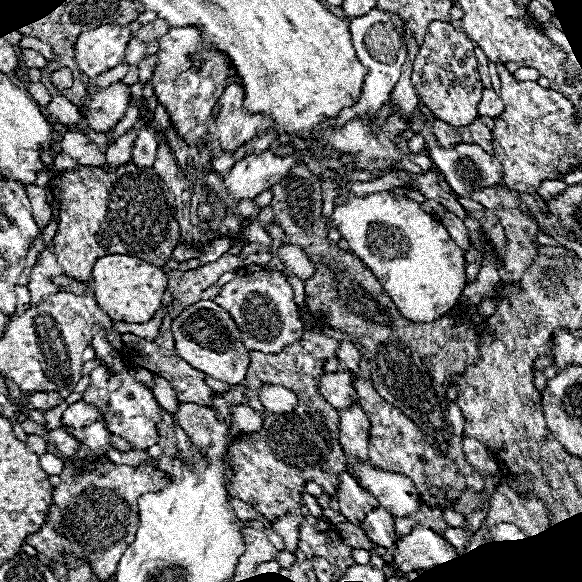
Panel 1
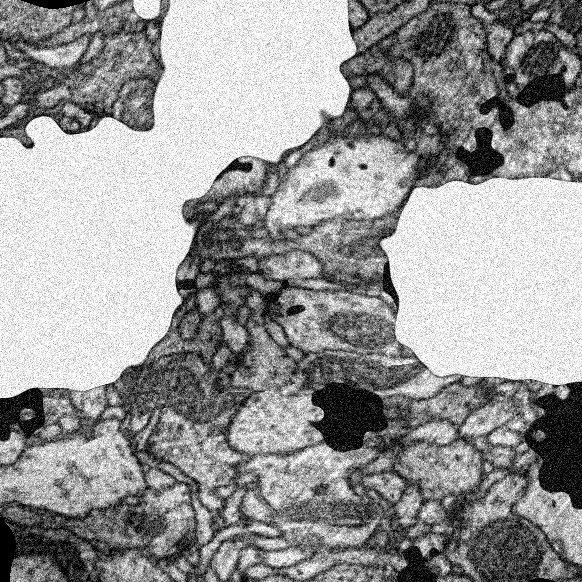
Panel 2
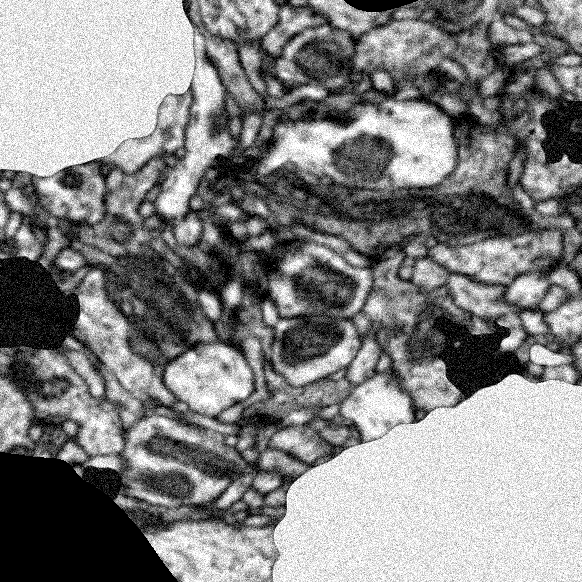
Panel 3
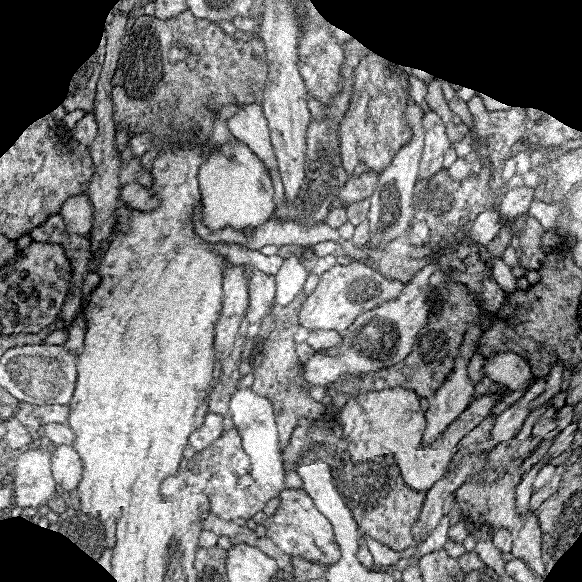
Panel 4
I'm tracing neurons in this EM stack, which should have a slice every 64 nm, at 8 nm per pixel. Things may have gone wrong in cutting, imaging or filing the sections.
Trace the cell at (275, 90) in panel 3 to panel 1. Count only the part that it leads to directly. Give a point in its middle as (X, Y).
(416, 146)

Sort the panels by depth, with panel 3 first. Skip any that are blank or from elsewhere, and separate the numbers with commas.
3, 1, 2, 4

